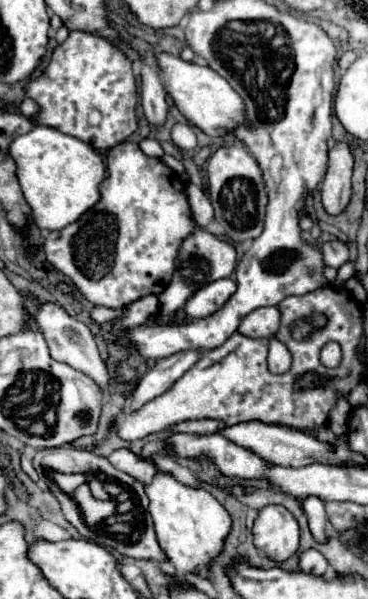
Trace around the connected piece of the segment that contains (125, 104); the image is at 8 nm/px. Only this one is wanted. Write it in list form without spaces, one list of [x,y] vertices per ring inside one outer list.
[[[72,31],[68,39],[54,49],[44,75],[26,85],[26,97],[40,105],[40,113],[32,117],[34,123],[74,135],[102,151],[126,141],[138,129],[138,95],[132,63],[118,47],[84,31]]]

